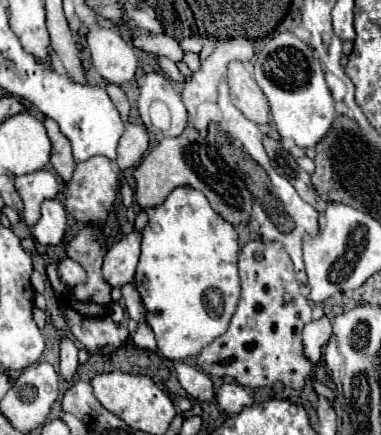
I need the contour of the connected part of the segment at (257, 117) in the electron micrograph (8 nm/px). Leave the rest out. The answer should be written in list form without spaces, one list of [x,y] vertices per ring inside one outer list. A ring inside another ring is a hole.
[[[239,61],[229,63],[229,91],[233,105],[247,119],[251,119],[257,125],[269,125],[271,107],[267,103],[267,97],[255,83],[251,71]]]

